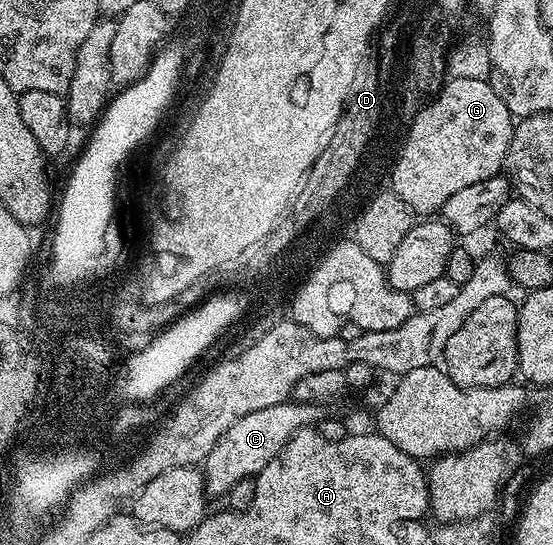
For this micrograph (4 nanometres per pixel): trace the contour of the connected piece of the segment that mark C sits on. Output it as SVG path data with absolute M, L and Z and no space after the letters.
M286 402L279 406L266 406L264 410L254 410L251 414L243 414L219 442L207 454L203 462L203 471L205 473L205 490L210 497L221 496L228 497L231 486L243 478L252 476L256 478L281 452L281 447L294 436L296 432L301 431L306 426L313 426L321 420L323 411L322 405L317 402L307 404L298 404L296 402Z

